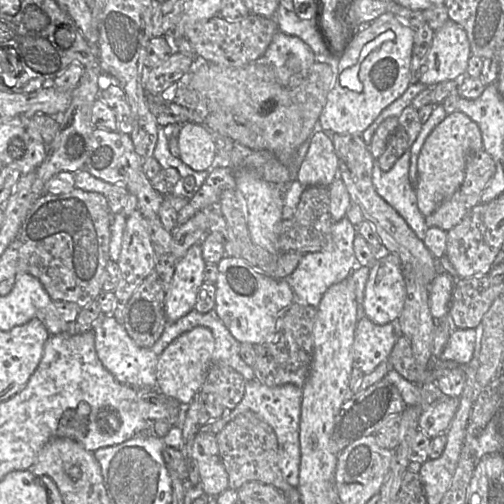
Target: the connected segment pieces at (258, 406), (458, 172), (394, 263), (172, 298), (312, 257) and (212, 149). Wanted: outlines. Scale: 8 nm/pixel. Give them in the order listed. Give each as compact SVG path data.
M256 379L246 381L245 393L241 402L234 409L226 411L220 420L202 426L200 431L216 435L228 422L238 415L246 411L255 413L264 422L269 424L276 434L279 451L279 468L285 481L291 486L298 487L301 462L299 433L302 395L302 387L293 384L268 387Z
M459 110L448 114L426 138L417 161L417 204L424 217L449 199L465 178L466 158L469 153L484 149L479 126Z
M382 252L369 268L363 314L377 325L397 321L406 298L403 267L397 254Z
M201 244L191 246L186 254L176 262L165 298L165 312L168 321L177 321L195 309L197 293L204 282L205 265Z
M346 218L335 221L331 226L331 240L325 249L304 253L298 266L287 280L298 300L317 308L324 293L333 284L348 278L358 266L353 242L358 229Z
M203 124L180 126L177 135L179 158L195 171L210 171L217 163L216 136Z

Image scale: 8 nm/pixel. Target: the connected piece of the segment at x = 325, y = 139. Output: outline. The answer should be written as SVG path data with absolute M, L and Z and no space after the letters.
M322 129L311 134L310 146L296 180L304 187L328 187L338 177L338 157L330 136Z

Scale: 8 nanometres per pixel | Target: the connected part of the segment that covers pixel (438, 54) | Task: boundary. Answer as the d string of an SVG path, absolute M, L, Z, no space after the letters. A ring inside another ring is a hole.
M448 19L435 31L427 60L421 67L419 83L435 86L448 80L457 80L467 74L471 53L465 30Z

